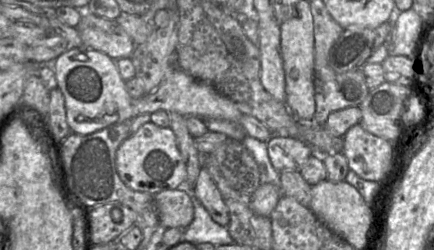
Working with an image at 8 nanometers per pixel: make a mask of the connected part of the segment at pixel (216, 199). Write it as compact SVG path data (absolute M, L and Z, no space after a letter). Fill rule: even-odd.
M206 168L200 169L198 178L193 185L193 196L201 202L216 223L228 226L229 210Z

